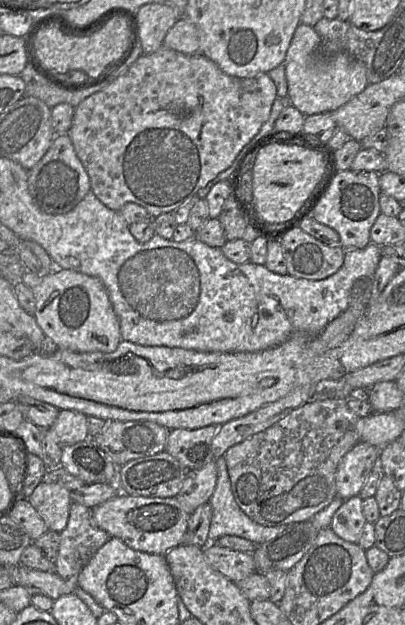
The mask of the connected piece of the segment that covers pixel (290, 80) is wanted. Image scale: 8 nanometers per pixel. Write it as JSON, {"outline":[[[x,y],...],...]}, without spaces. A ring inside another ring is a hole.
{"outline":[[[300,23],[287,49],[285,75],[290,104],[305,116],[332,112],[347,103],[368,85],[365,65],[345,52],[326,54],[320,50],[320,37],[313,26]]]}

